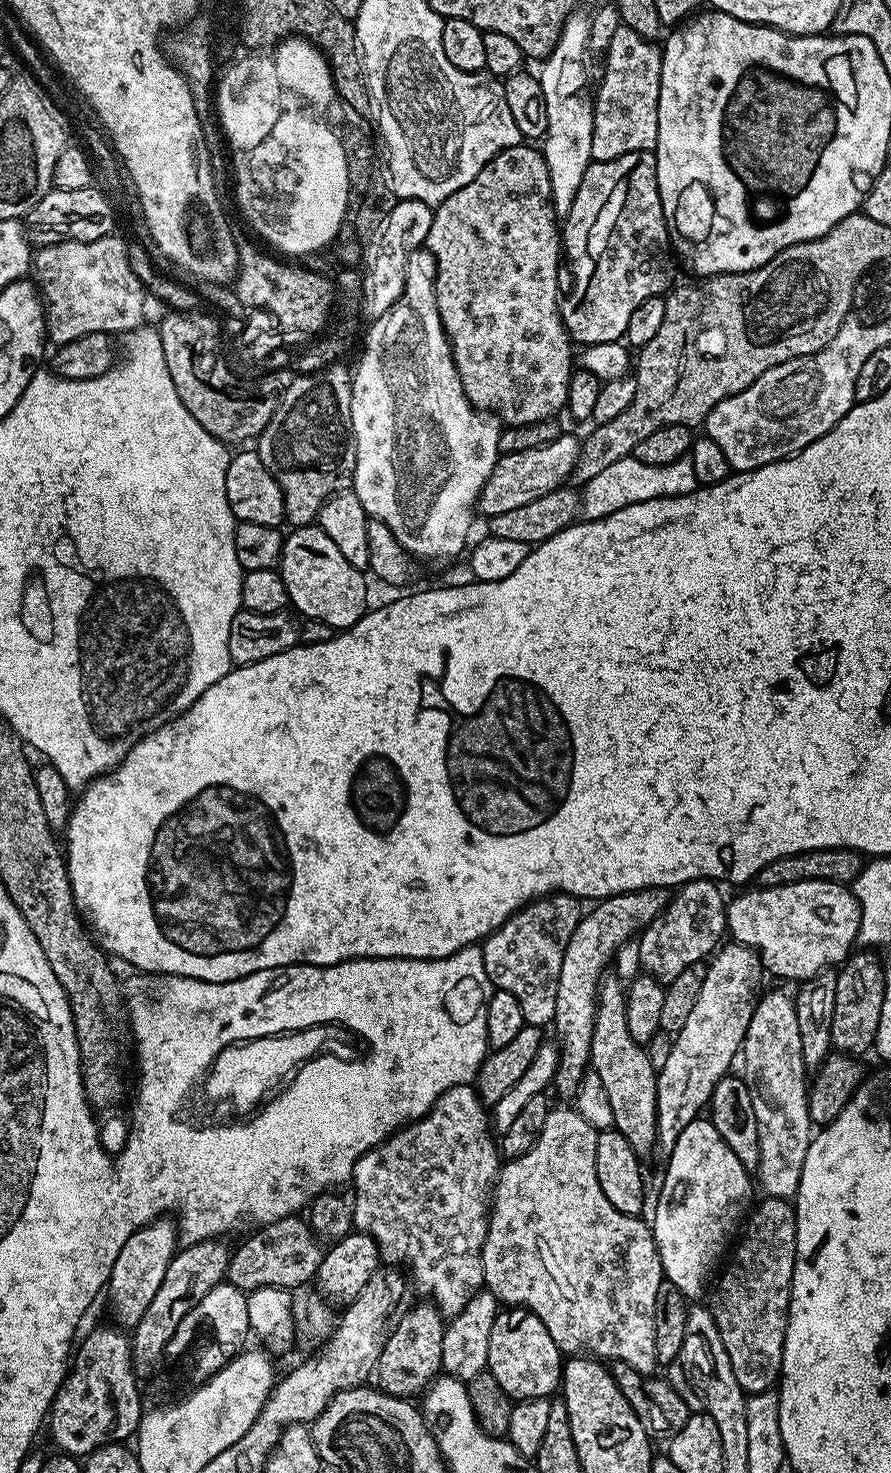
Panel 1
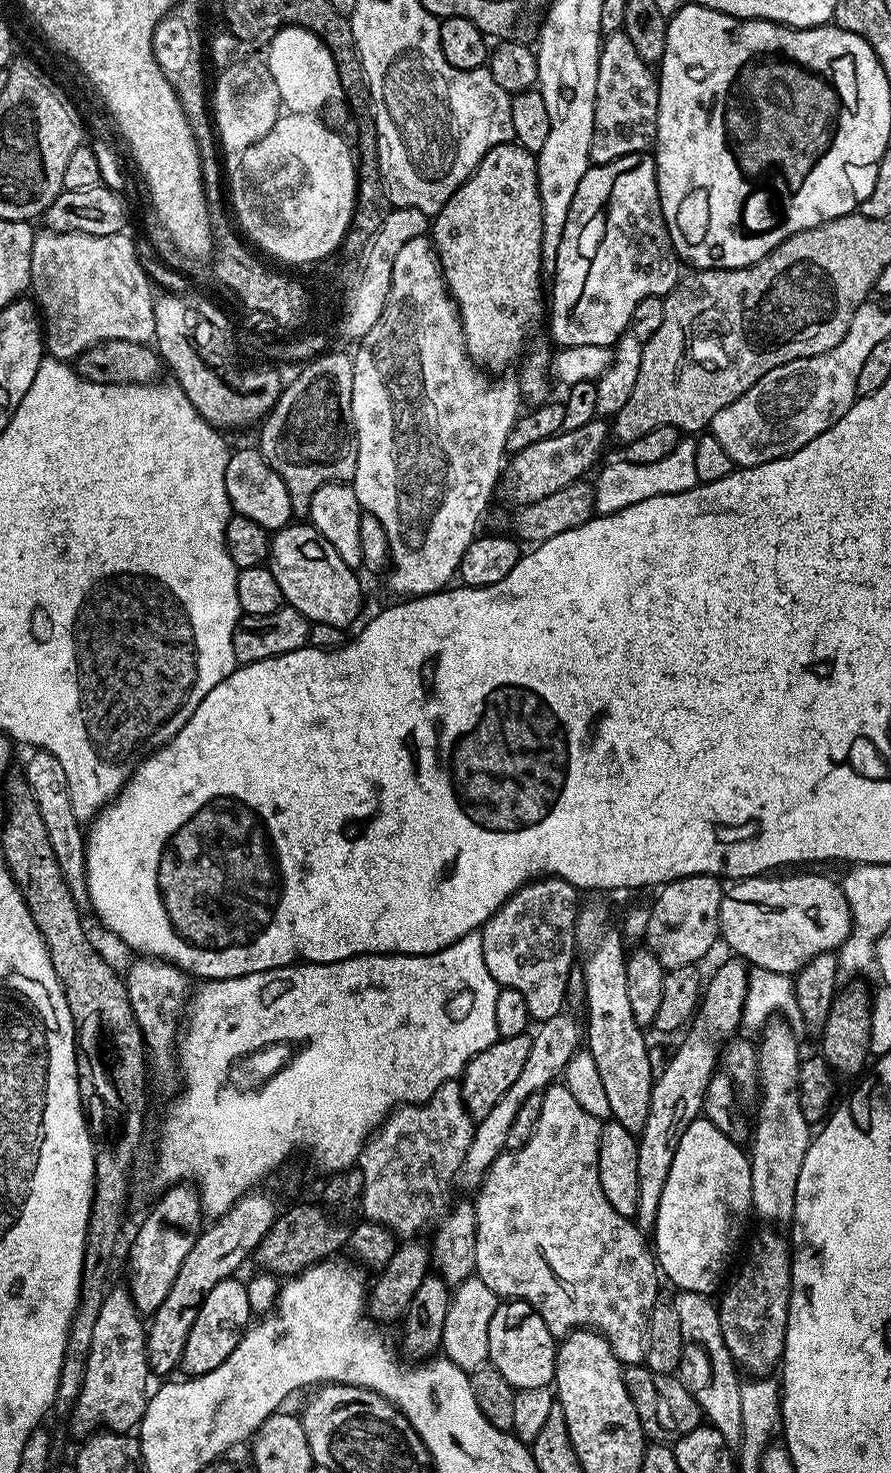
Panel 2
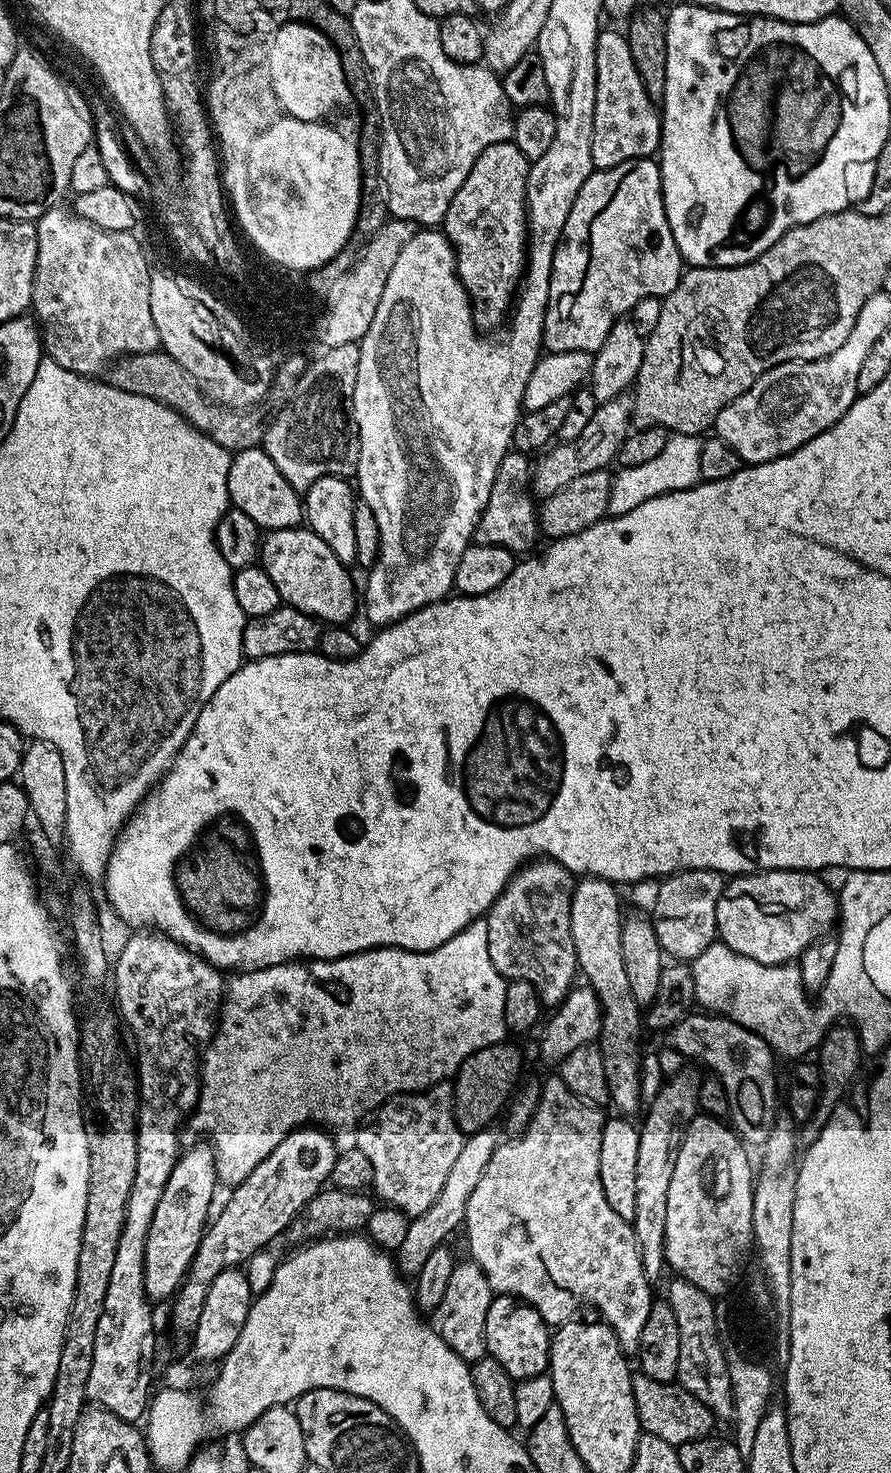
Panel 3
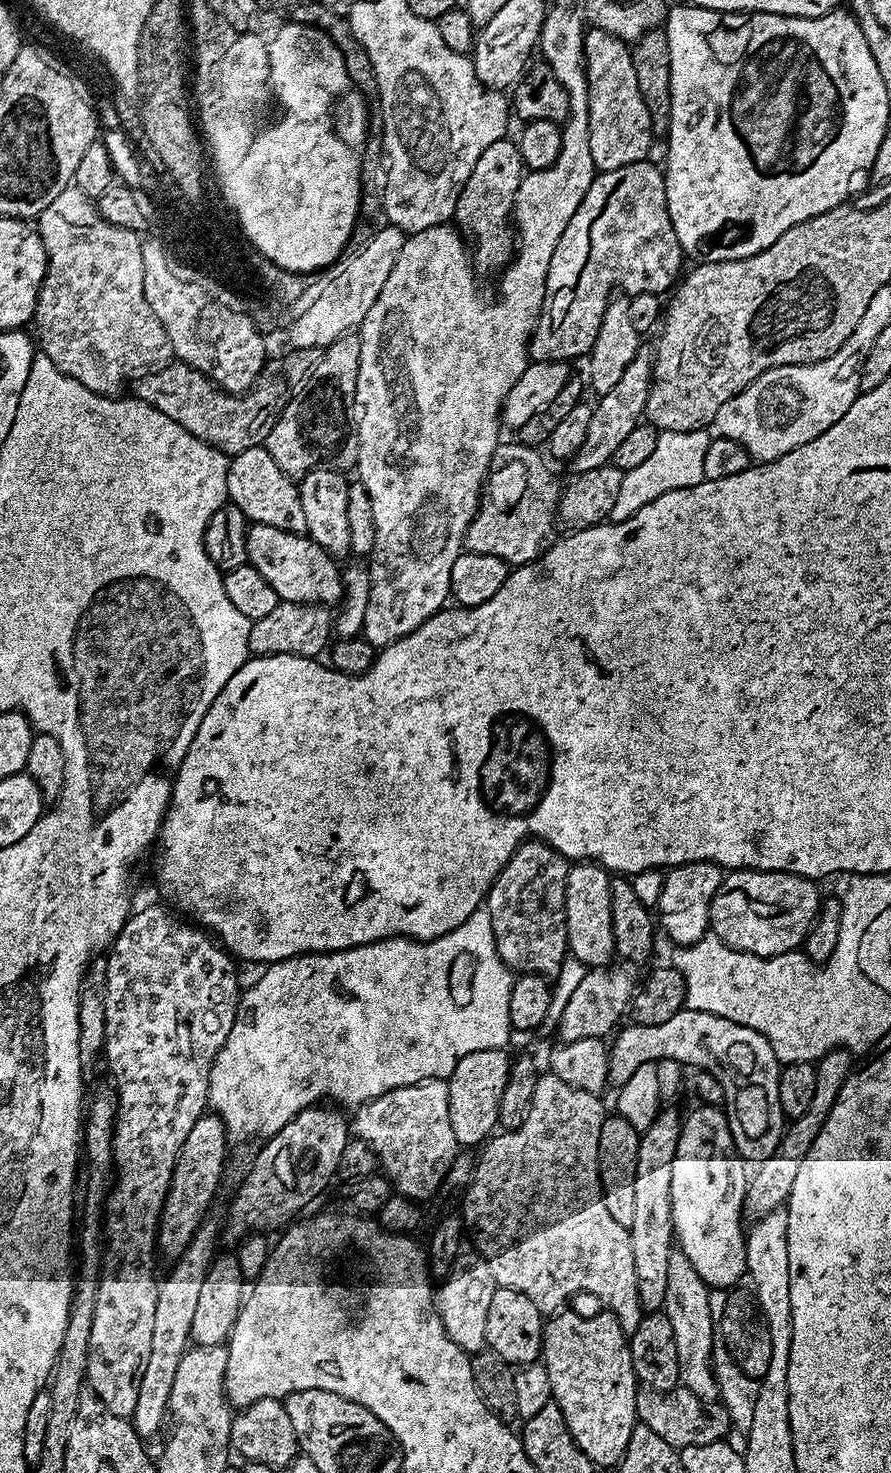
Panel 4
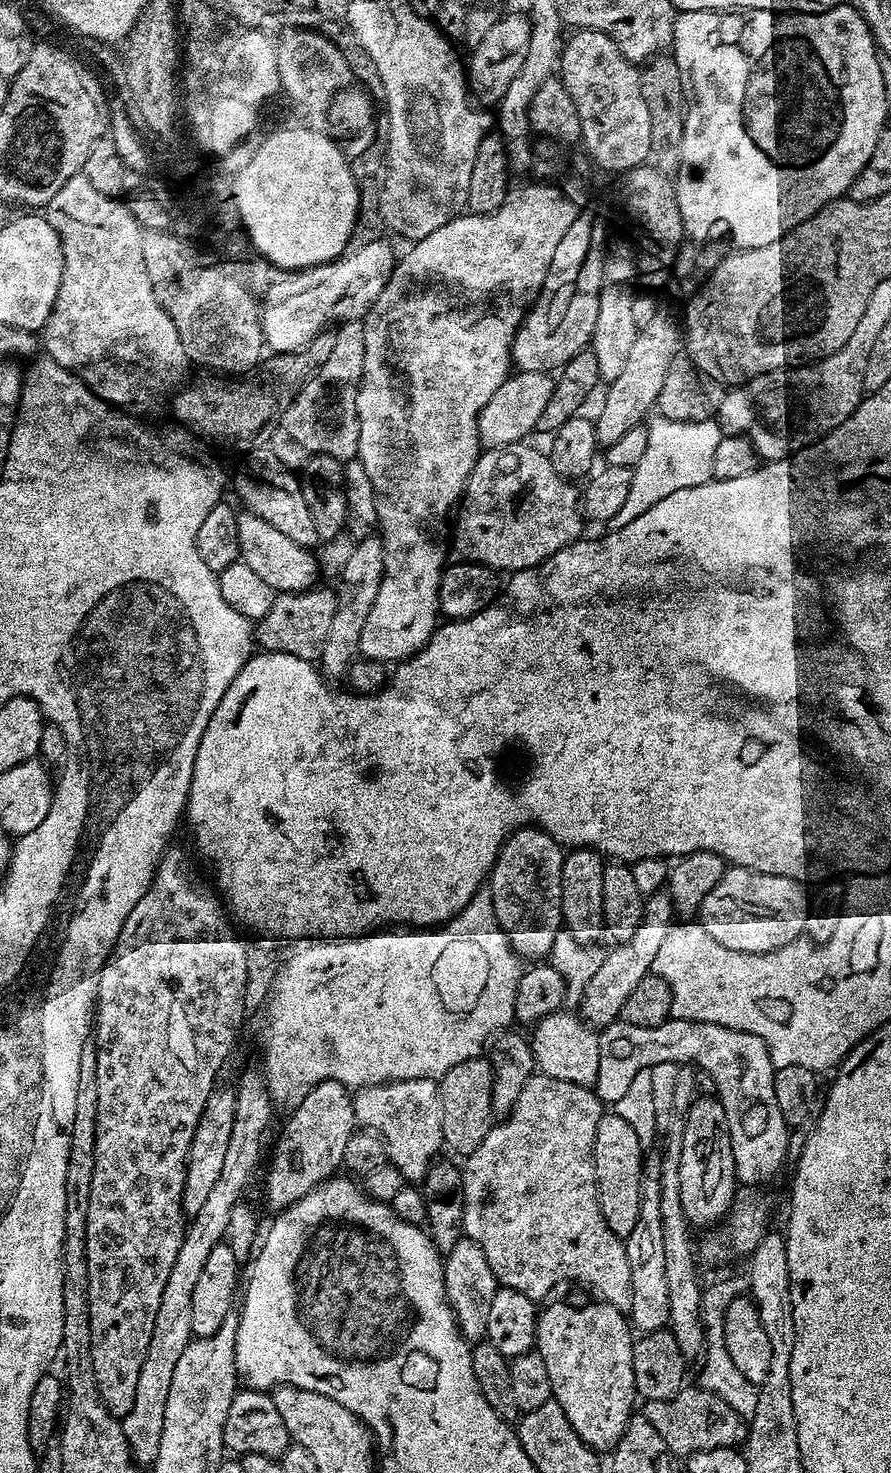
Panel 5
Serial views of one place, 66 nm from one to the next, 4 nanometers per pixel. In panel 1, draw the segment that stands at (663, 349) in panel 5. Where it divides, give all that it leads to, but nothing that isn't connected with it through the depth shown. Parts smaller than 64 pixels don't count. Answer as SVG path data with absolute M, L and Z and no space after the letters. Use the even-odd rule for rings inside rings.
M562 434L554 442L546 442L546 446L534 446L534 450L514 450L514 454L501 454L496 459L494 470L482 486L478 501L478 512L484 518L498 514L507 514L517 506L526 506L526 502L535 502L543 498L555 488L565 487L580 457L581 441L568 434Z

